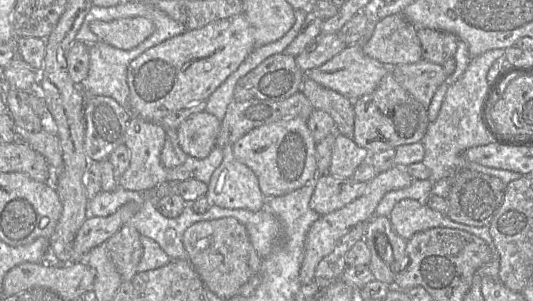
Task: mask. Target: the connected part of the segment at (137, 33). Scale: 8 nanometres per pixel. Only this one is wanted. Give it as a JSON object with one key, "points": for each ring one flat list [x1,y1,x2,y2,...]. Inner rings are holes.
{"points":[[136,16,108,22,96,20,90,29,100,41,121,50,131,50,152,35,155,25,148,18]]}

